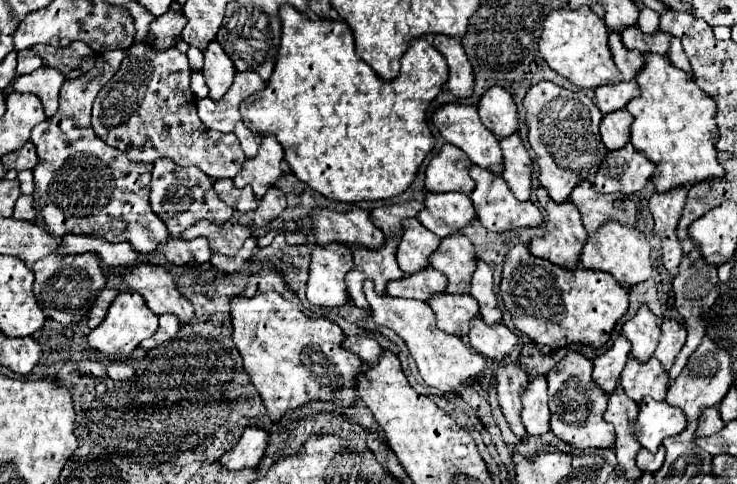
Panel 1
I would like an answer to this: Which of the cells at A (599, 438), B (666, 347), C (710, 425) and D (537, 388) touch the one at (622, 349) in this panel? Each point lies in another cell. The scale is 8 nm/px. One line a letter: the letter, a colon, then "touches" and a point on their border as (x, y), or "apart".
A: touches (594, 380)
B: apart
C: apart
D: apart

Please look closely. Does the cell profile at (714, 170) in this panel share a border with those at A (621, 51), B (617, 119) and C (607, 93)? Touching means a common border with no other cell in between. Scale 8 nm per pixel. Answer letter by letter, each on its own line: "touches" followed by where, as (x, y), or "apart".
A: touches (641, 65)
B: touches (631, 122)
C: touches (635, 96)

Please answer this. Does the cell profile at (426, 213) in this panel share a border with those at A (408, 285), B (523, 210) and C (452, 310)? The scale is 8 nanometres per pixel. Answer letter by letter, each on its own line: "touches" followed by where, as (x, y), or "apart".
A: apart
B: touches (472, 205)
C: apart

